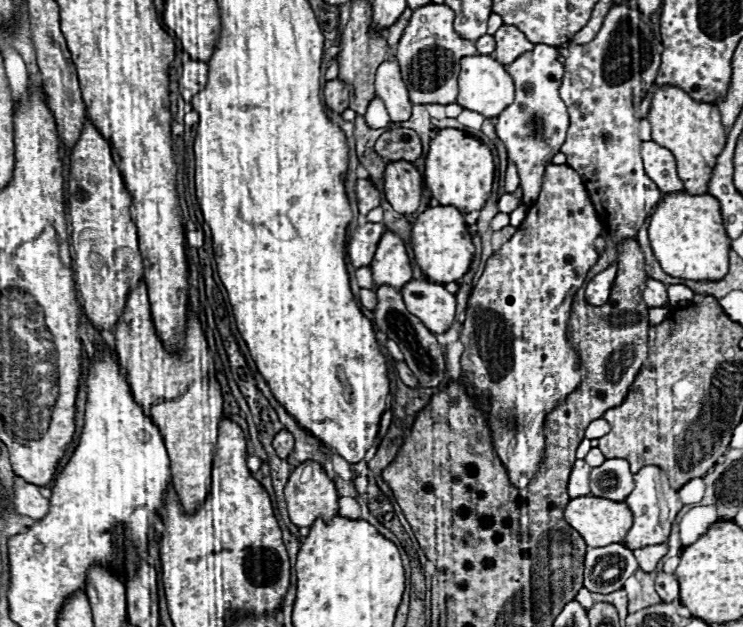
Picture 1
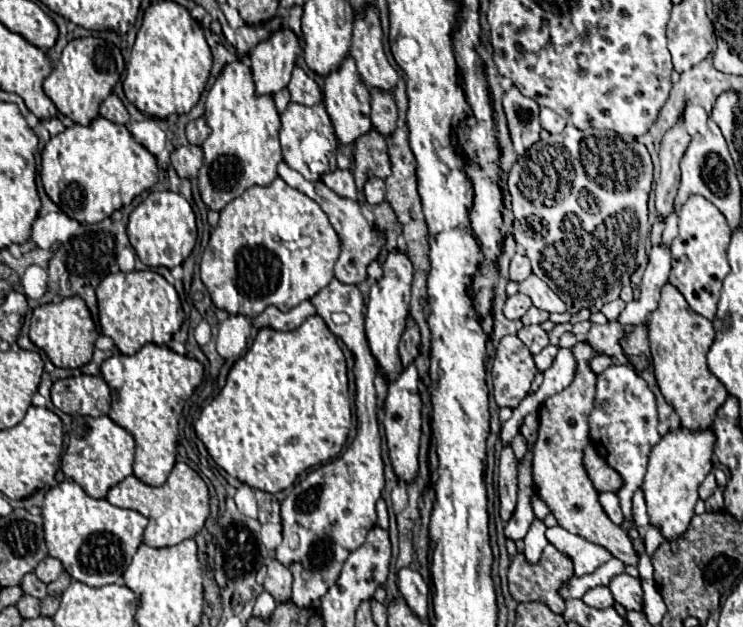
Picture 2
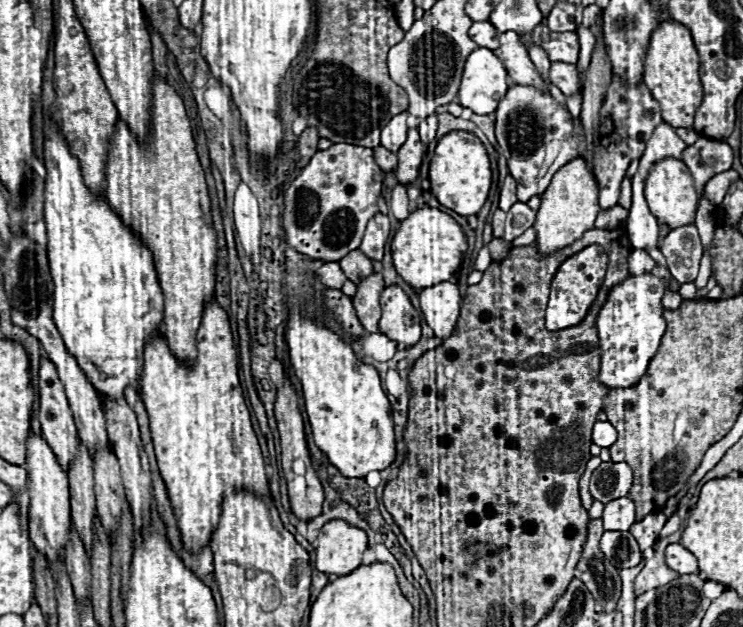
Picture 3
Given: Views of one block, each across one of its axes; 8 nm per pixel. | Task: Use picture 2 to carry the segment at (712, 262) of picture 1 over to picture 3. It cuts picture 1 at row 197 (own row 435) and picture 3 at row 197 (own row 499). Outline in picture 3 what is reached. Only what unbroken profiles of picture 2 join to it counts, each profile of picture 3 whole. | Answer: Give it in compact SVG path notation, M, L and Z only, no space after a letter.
M664 158L656 162L650 170L650 176L646 180L646 202L650 212L658 218L660 224L666 224L670 228L680 228L682 224L694 224L694 214L698 206L698 194L694 188L694 180L682 160Z

